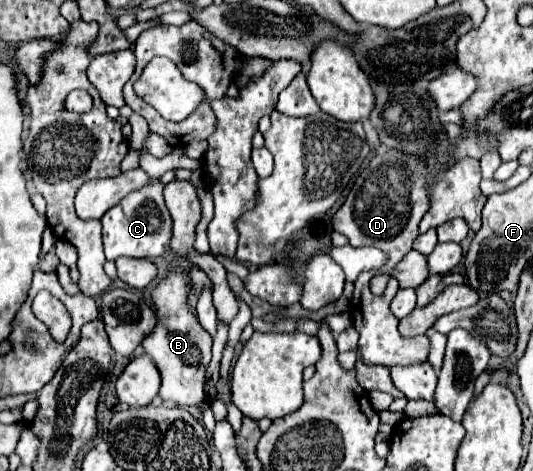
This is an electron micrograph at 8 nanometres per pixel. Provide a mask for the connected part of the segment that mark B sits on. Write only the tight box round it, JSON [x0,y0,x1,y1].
[142,268,212,408]

